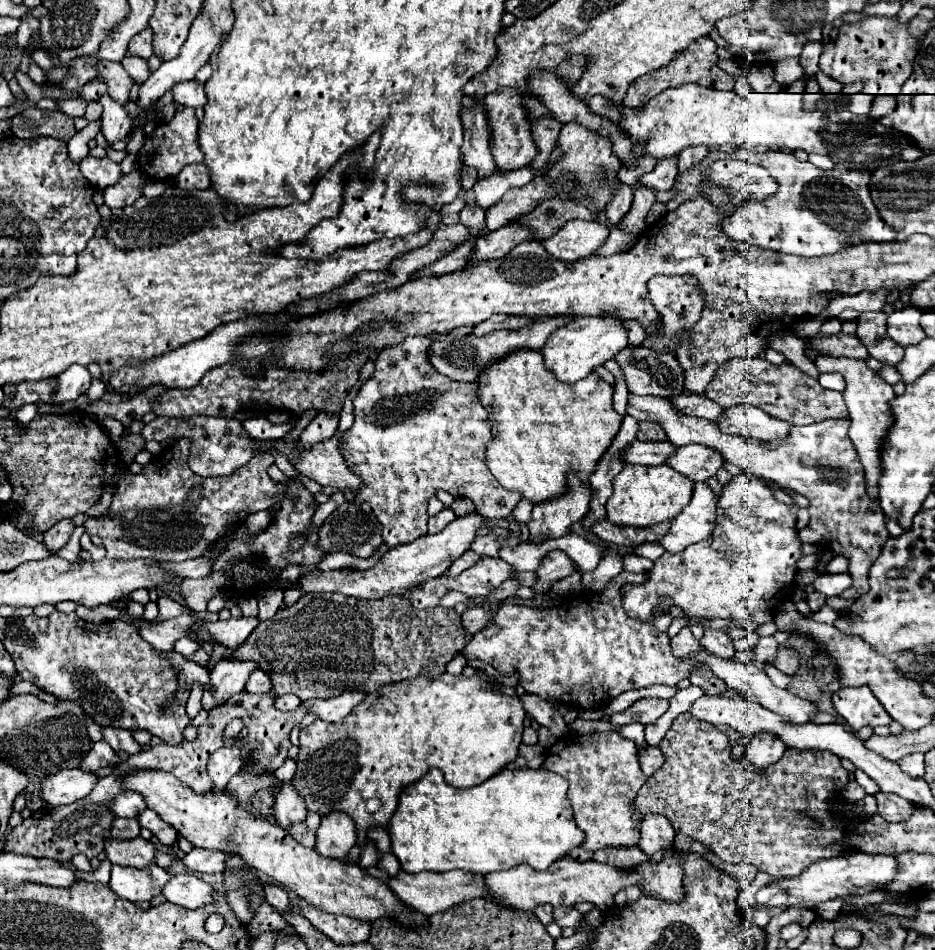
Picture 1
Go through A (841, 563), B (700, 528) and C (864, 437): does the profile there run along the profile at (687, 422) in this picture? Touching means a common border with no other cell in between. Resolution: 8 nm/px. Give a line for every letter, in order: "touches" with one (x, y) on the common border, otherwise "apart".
A: touches (847, 559)
B: apart
C: touches (859, 460)

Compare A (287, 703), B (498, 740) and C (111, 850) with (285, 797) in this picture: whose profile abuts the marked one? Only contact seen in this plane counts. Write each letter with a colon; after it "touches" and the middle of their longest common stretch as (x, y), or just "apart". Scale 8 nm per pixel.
A: apart
B: touches (300, 795)
C: apart

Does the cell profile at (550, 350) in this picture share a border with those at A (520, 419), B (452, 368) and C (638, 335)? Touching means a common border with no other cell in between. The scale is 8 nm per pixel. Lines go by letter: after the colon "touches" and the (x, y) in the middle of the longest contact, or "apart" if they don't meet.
A: touches (555, 374)
B: touches (555, 331)
C: touches (627, 331)

